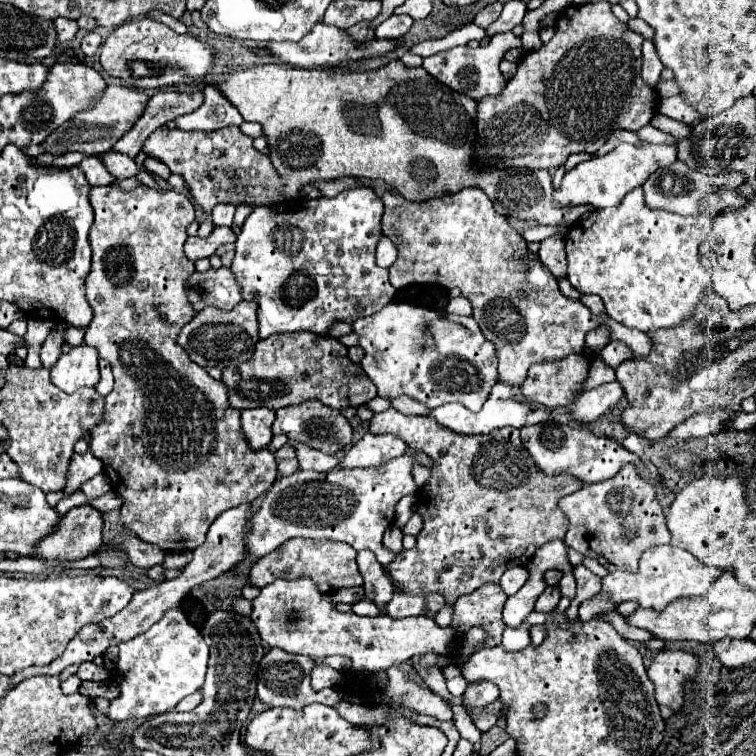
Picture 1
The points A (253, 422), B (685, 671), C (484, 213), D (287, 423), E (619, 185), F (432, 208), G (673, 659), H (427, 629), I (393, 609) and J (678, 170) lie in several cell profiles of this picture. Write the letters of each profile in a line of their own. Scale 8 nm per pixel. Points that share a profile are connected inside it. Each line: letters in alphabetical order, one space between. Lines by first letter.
A
B G
C F
D
E
H
I
J

